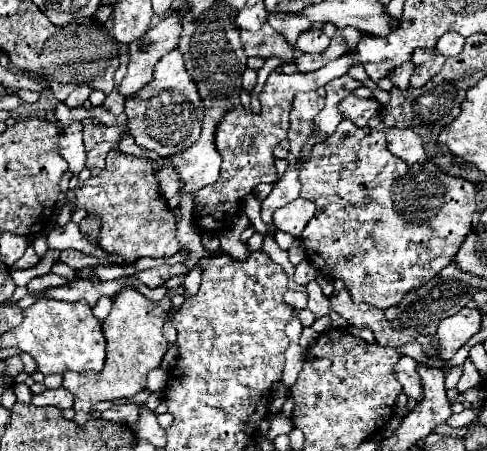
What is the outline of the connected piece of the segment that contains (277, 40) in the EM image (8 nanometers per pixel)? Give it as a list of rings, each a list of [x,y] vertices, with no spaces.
[[[263,24],[257,32],[249,32],[239,26],[235,26],[235,30],[241,36],[245,56],[257,56],[263,60],[279,58],[283,62],[295,60],[295,48],[289,42],[285,42],[285,38],[277,30],[273,30],[269,24]]]

